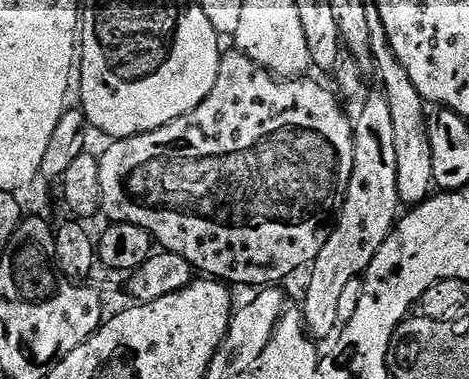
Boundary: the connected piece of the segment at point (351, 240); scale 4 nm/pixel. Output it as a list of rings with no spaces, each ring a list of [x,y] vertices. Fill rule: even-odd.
[[[383,92],[370,95],[365,100],[360,115],[354,118],[350,151],[352,175],[349,178],[347,175],[346,189],[343,191],[334,225],[322,252],[318,252],[315,262],[311,263],[312,275],[309,276],[308,287],[304,290],[304,325],[313,339],[321,340],[320,338],[326,337],[328,333],[331,335],[337,329],[336,313],[340,310],[340,297],[344,294],[344,286],[351,284],[355,274],[356,277],[363,275],[368,269],[372,256],[388,239],[397,221],[398,199],[392,127],[386,96]]]

